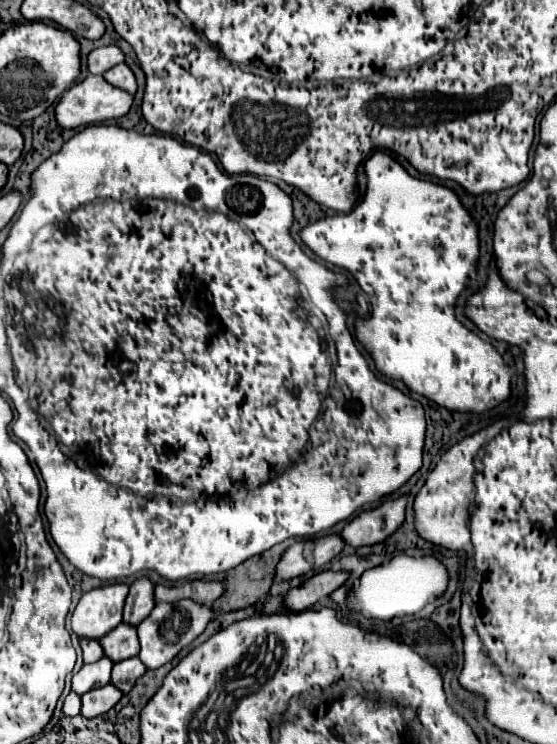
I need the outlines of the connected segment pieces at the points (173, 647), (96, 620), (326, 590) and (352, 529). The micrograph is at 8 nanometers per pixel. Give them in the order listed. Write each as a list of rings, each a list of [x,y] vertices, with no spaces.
[[[185,598],[179,602],[157,602],[155,608],[151,610],[151,614],[137,626],[139,642],[141,642],[139,660],[149,670],[155,670],[155,668],[167,664],[169,660],[173,660],[173,656],[177,656],[177,652],[181,648],[191,644],[205,630],[207,622],[213,618],[213,614],[215,612],[213,612],[211,604],[201,604],[191,598]]]
[[[109,584],[85,592],[71,614],[71,628],[79,638],[101,638],[123,618],[127,584]]]
[[[323,570],[309,580],[305,580],[301,586],[291,588],[285,594],[285,606],[293,612],[307,610],[313,604],[317,604],[321,598],[335,592],[339,586],[343,586],[349,580],[349,572],[345,570]]]
[[[405,496],[387,500],[377,508],[365,510],[355,516],[343,528],[343,540],[349,546],[363,546],[363,544],[377,544],[389,538],[403,522],[407,514],[407,500]]]

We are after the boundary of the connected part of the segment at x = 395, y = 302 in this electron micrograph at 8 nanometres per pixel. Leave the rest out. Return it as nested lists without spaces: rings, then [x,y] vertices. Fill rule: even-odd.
[[[377,150],[363,166],[367,190],[359,204],[347,214],[327,216],[307,224],[299,236],[321,260],[347,270],[359,288],[371,300],[371,312],[355,318],[355,336],[371,354],[379,374],[401,380],[411,392],[417,392],[449,412],[487,412],[511,398],[511,366],[499,350],[475,332],[465,328],[455,316],[459,294],[477,276],[479,262],[479,226],[459,196],[427,178],[411,176],[393,156]]]

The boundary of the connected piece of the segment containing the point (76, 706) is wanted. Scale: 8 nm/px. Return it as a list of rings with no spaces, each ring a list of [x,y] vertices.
[[[69,692],[63,704],[63,714],[67,716],[77,716],[81,712],[81,696],[77,692]]]

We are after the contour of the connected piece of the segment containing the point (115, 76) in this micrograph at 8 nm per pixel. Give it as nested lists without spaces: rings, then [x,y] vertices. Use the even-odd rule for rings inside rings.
[[[125,62],[119,64],[119,66],[115,66],[115,68],[111,68],[111,70],[107,70],[103,76],[105,76],[105,80],[107,80],[109,84],[113,84],[113,86],[117,86],[117,88],[123,88],[123,90],[127,90],[127,92],[131,92],[131,94],[137,92],[135,74],[133,74],[133,70],[131,70]]]

